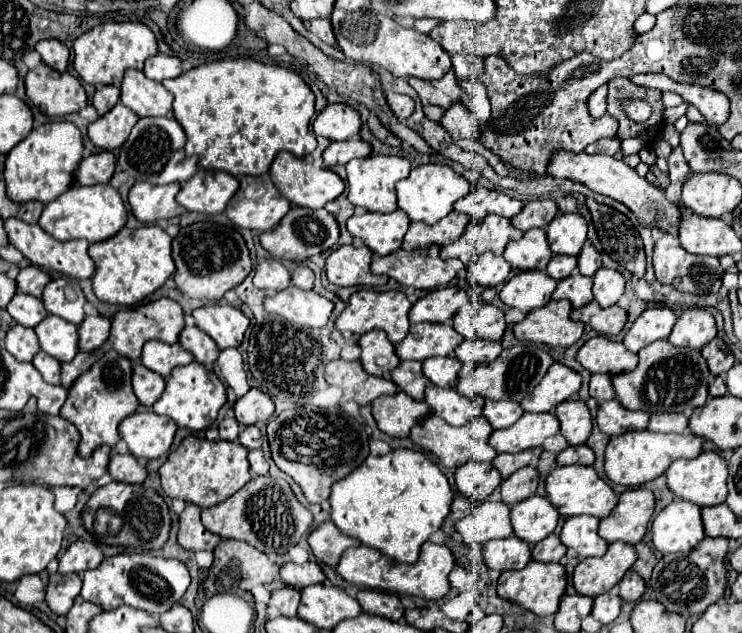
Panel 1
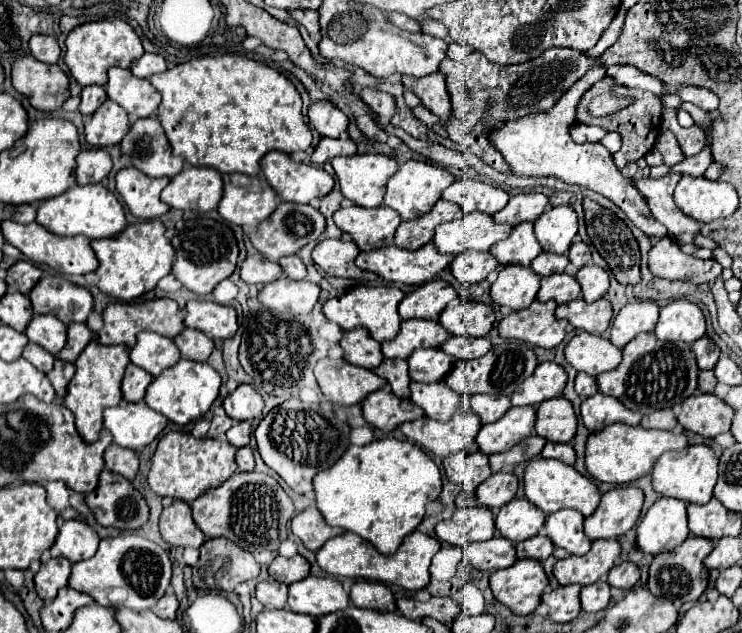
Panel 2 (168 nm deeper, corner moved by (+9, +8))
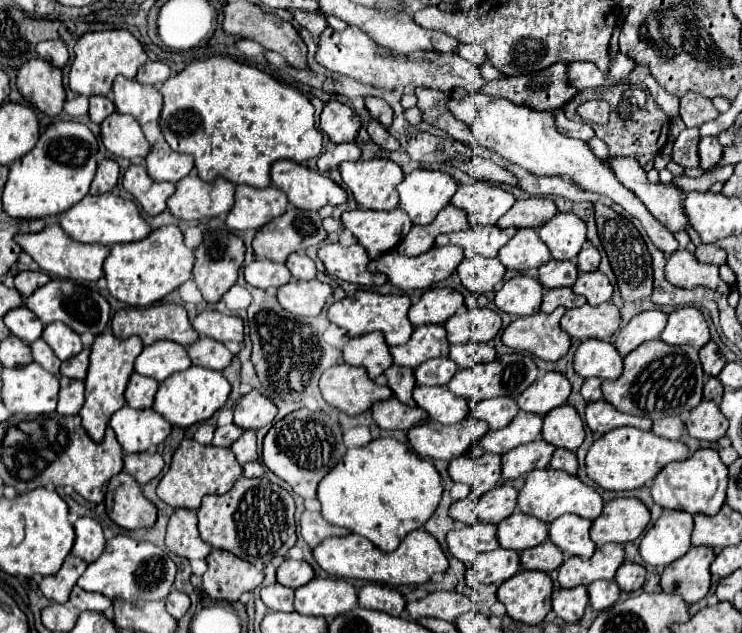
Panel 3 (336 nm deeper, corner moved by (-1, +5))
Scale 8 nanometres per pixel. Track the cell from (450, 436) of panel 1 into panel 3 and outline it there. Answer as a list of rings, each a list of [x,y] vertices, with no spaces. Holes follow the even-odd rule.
[[[466,417],[454,425],[428,421],[412,427],[408,431],[408,439],[418,455],[450,461],[452,457],[464,455],[484,433],[488,433],[488,429],[488,423],[474,417]]]

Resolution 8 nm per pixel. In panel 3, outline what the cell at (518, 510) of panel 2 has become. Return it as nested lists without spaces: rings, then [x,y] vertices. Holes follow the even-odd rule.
[[[512,513],[498,523],[498,541],[506,549],[530,549],[544,543],[548,537],[548,525],[526,513]]]

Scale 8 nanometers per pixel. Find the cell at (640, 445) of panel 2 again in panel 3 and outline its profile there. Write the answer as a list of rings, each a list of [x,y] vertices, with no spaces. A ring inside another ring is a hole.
[[[618,427],[594,441],[586,455],[588,477],[608,491],[632,491],[650,483],[658,471],[670,461],[682,461],[688,457],[688,447],[680,441],[668,441],[652,431],[636,427]]]

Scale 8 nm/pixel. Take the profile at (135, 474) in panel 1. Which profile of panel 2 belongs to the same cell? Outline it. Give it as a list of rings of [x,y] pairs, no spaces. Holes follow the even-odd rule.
[[[112,444],[104,452],[104,462],[110,472],[116,472],[128,480],[134,480],[134,476],[138,474],[140,460],[138,460],[138,452],[134,452],[134,450],[124,450],[124,448]]]

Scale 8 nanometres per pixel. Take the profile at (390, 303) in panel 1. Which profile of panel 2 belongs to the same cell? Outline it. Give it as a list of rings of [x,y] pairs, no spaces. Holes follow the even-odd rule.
[[[354,286],[344,294],[338,294],[336,298],[330,298],[322,306],[322,314],[330,320],[336,322],[342,330],[354,330],[358,326],[368,328],[374,340],[384,342],[390,340],[398,334],[400,330],[400,316],[398,316],[398,304],[404,298],[404,292],[394,288],[394,286],[378,286],[378,288],[368,288],[368,286]]]

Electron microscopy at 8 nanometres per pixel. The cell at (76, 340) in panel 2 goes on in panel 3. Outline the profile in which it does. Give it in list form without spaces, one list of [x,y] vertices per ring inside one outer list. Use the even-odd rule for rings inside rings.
[[[84,347],[76,357],[62,363],[60,373],[70,379],[84,379],[86,371],[88,371],[88,355],[90,355],[90,347]]]

